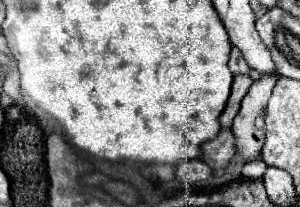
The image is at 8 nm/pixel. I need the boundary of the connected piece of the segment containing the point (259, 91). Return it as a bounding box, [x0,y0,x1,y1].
[232,74,276,158]

